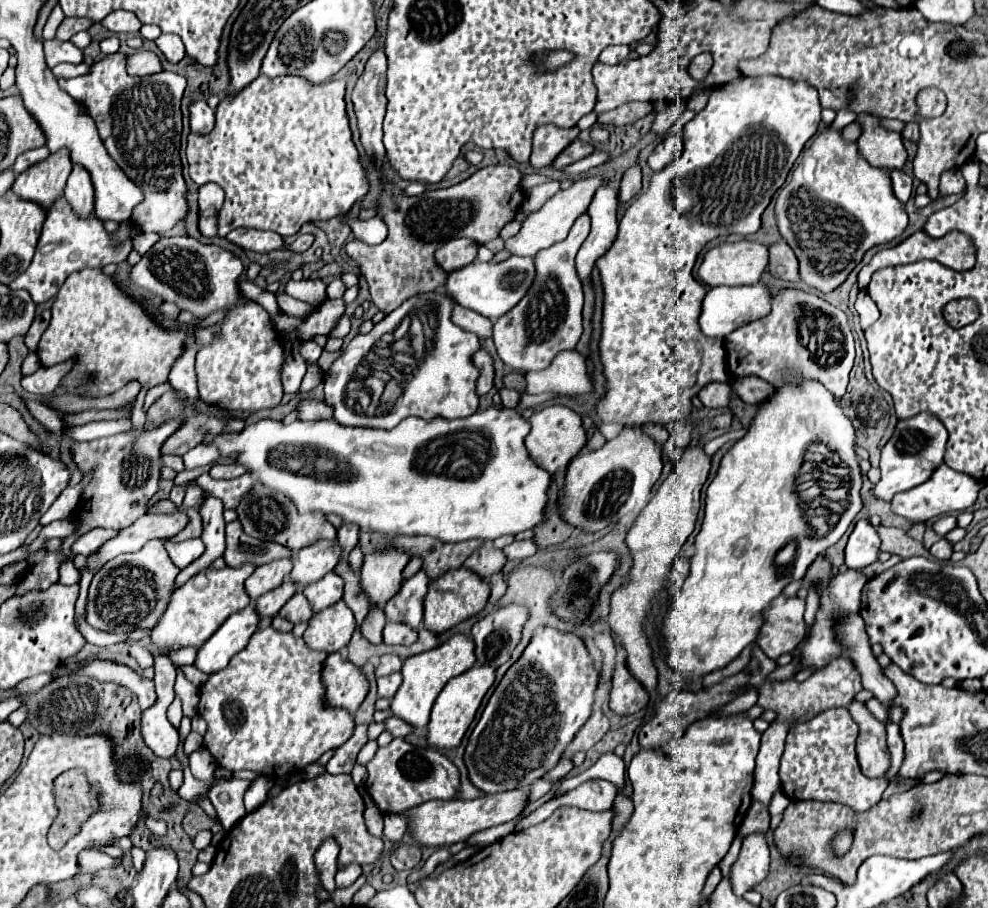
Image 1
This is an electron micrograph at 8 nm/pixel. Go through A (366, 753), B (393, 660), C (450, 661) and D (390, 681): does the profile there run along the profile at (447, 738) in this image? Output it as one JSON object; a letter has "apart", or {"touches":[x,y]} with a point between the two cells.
{"A":"apart","B":"apart","C":{"touches":[442,689]},"D":"apart"}

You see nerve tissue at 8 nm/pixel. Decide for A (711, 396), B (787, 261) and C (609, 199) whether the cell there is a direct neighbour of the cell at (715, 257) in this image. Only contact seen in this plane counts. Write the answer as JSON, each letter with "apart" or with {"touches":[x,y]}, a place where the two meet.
{"A":"apart","B":{"touches":[767,258]},"C":"apart"}

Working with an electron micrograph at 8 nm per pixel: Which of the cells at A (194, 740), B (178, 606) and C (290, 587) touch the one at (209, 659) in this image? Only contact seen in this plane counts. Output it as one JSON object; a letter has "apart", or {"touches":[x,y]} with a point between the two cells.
{"A":"apart","B":{"touches":[224,621]},"C":{"touches":[257,610]}}

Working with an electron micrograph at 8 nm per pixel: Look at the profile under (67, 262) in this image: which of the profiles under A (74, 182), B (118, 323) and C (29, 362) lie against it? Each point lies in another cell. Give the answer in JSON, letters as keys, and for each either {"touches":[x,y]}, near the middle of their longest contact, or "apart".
{"A":{"touches":[74,209]},"B":{"touches":[73,272]},"C":"apart"}

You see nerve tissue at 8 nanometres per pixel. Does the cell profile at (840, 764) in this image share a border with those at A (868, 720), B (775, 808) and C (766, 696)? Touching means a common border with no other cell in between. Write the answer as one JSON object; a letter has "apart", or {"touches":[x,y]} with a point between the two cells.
{"A":{"touches":[855,749]},"B":{"touches":[786,794]},"C":{"touches":[818,714]}}

